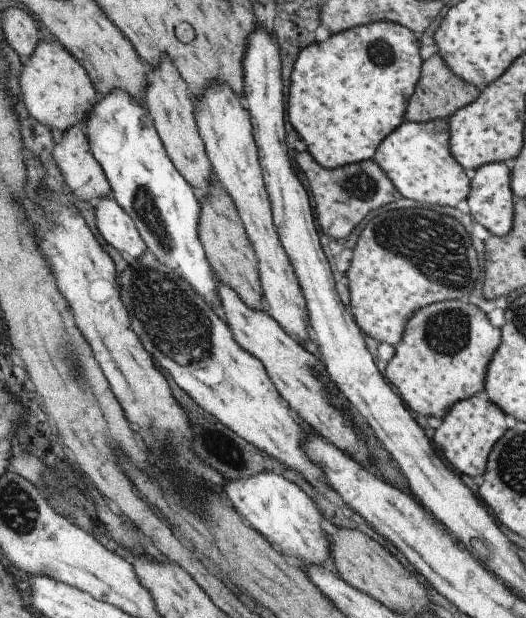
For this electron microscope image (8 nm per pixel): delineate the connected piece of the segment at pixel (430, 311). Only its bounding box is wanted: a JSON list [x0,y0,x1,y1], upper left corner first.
[386,301,500,417]

